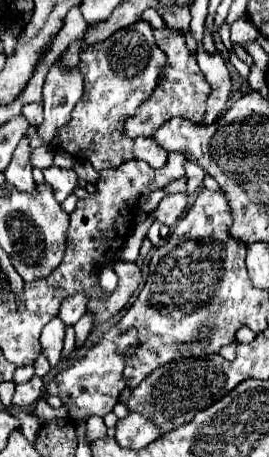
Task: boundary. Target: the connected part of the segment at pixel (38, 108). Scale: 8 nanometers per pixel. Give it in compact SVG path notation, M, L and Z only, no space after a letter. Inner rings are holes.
M27 103L27 105L23 105L23 115L27 117L27 121L31 125L39 127L41 121L43 121L43 105L39 105L39 103Z

